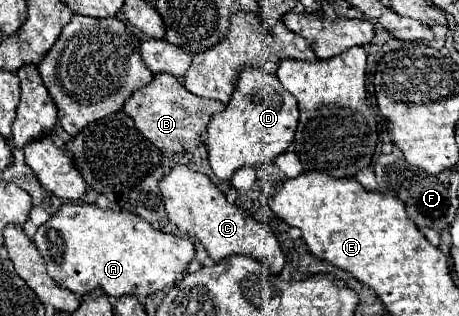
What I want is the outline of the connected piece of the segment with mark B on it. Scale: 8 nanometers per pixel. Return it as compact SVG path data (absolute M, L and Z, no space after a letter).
M154 75L152 83L136 91L124 105L124 113L136 123L136 129L160 151L168 155L182 155L194 151L202 143L208 121L214 113L220 113L224 105L220 101L202 99L184 89L174 75Z

